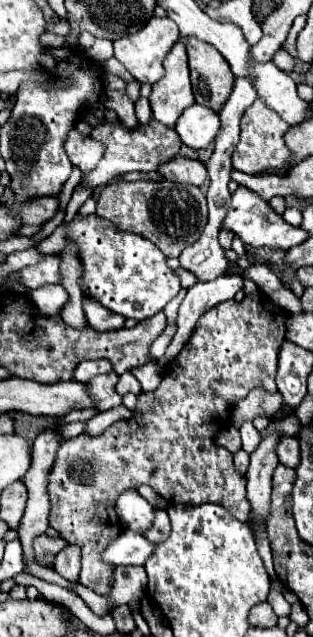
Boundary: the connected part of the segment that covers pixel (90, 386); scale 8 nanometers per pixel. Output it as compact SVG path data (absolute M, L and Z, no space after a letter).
M114 374L114 378L90 378L88 380L86 390L90 394L94 408L104 412L104 410L110 410L110 408L122 404L122 398L116 392L116 382L118 382L116 374Z

